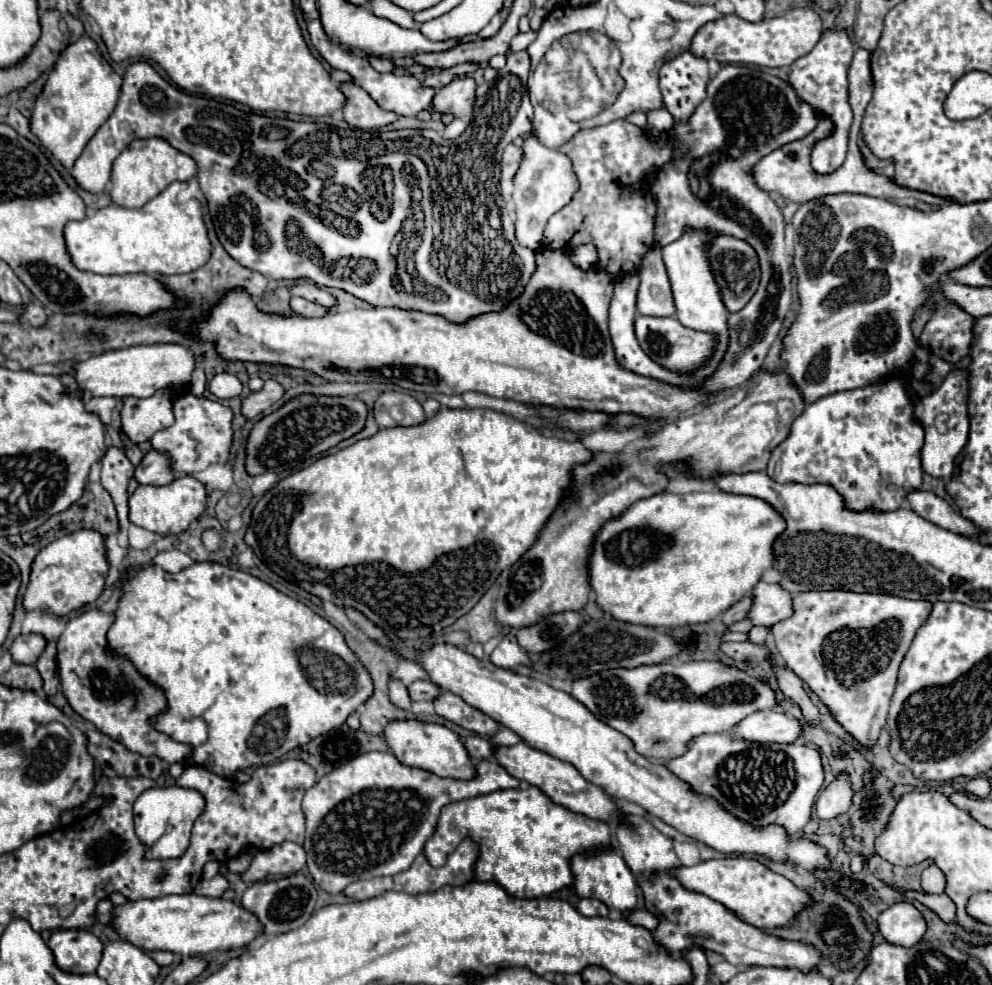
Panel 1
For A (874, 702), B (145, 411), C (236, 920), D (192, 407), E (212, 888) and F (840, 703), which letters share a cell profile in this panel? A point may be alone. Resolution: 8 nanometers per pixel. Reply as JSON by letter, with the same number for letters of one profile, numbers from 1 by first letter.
{"A":1,"B":2,"C":3,"D":4,"E":5,"F":1}

